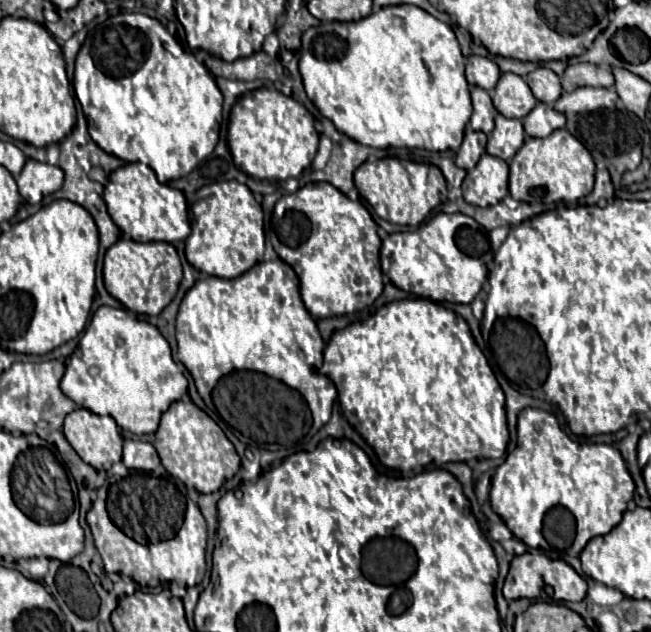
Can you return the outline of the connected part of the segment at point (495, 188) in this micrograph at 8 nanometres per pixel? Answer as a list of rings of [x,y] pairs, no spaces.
[[[483,154],[479,164],[467,172],[461,184],[465,202],[483,208],[501,202],[509,194],[507,176],[509,166],[505,160],[499,160],[491,154]]]

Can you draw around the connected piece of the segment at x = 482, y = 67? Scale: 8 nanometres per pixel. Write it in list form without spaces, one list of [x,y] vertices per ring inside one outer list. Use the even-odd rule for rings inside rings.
[[[469,56],[467,64],[465,64],[465,76],[467,76],[467,82],[473,86],[493,90],[501,72],[499,72],[499,66],[495,62],[491,62],[489,58]]]

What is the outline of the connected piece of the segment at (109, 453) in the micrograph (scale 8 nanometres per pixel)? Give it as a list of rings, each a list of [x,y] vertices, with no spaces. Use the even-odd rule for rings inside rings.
[[[77,408],[65,420],[65,436],[95,470],[109,470],[121,462],[121,432],[111,416],[99,416],[91,410]]]

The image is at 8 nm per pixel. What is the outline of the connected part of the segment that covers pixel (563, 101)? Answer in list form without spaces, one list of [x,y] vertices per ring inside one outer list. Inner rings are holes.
[[[583,86],[575,92],[563,92],[561,98],[555,102],[555,110],[561,114],[581,114],[593,112],[599,108],[613,108],[617,102],[617,94],[609,88],[591,88]]]

